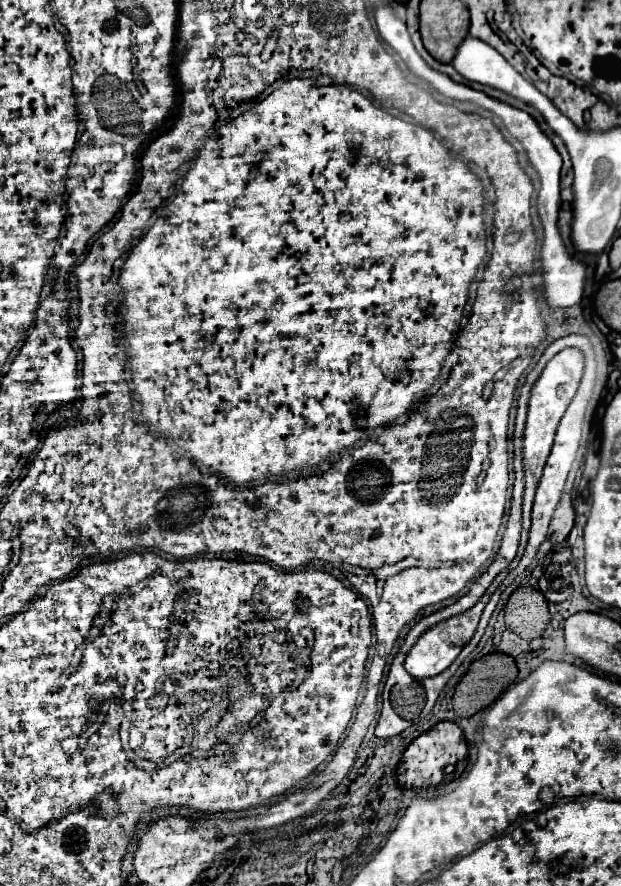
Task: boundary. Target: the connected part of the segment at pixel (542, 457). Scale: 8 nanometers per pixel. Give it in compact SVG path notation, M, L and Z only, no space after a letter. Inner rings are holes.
M568 348L558 352L542 370L540 378L536 380L536 384L532 386L530 392L530 402L528 402L528 418L526 418L526 428L524 428L524 502L522 502L522 538L520 538L520 546L518 546L518 554L512 560L514 564L520 562L520 556L524 554L526 548L526 540L528 540L528 530L530 530L530 512L532 512L532 500L534 500L534 490L536 484L540 482L540 474L546 466L546 458L550 454L552 442L554 442L554 434L556 434L556 426L562 418L562 414L566 412L568 404L572 402L572 396L578 390L580 378L584 372L584 356L578 348Z

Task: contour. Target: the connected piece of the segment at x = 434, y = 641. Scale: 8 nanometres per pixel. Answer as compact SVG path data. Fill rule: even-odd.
M502 574L496 576L494 582L492 582L490 588L486 590L486 594L478 600L476 606L472 606L470 610L466 610L466 612L458 614L458 616L452 616L452 618L448 618L448 620L444 620L444 622L438 622L438 624L430 626L430 628L416 640L416 644L410 648L410 652L408 652L408 656L406 656L406 662L404 662L404 666L406 666L406 670L408 670L410 676L414 676L414 678L418 678L418 680L430 678L430 676L436 676L436 674L444 672L444 668L448 668L448 666L452 664L452 660L460 654L460 648L464 648L464 644L468 644L468 640L472 640L472 636L474 636L474 632L476 632L476 624L478 624L478 620L480 620L480 612L484 610L484 604L488 602L488 596L492 596L492 592L500 586L500 582L502 582L504 578L506 578L506 576L502 576Z

